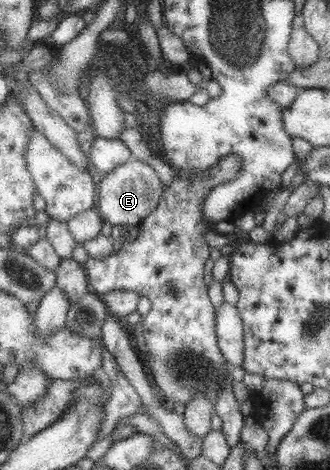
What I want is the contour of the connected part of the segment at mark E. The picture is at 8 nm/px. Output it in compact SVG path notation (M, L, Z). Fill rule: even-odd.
M129 157L123 164L111 172L102 175L97 188L97 206L95 209L104 222L112 226L117 224L139 225L143 218L155 210L159 198L164 192L156 170L142 160Z

